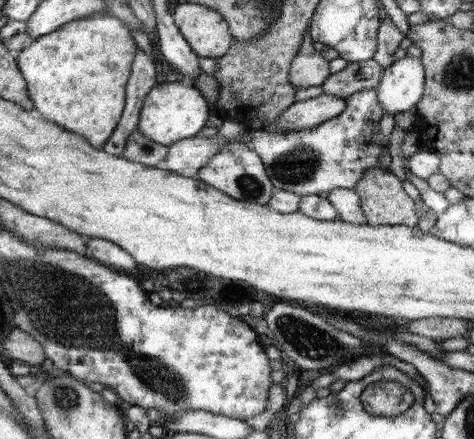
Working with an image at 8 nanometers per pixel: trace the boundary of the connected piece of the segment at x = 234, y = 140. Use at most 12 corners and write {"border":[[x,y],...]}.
{"border":[[224,120],[223,146],[198,178],[265,205],[275,189],[246,124]]}

